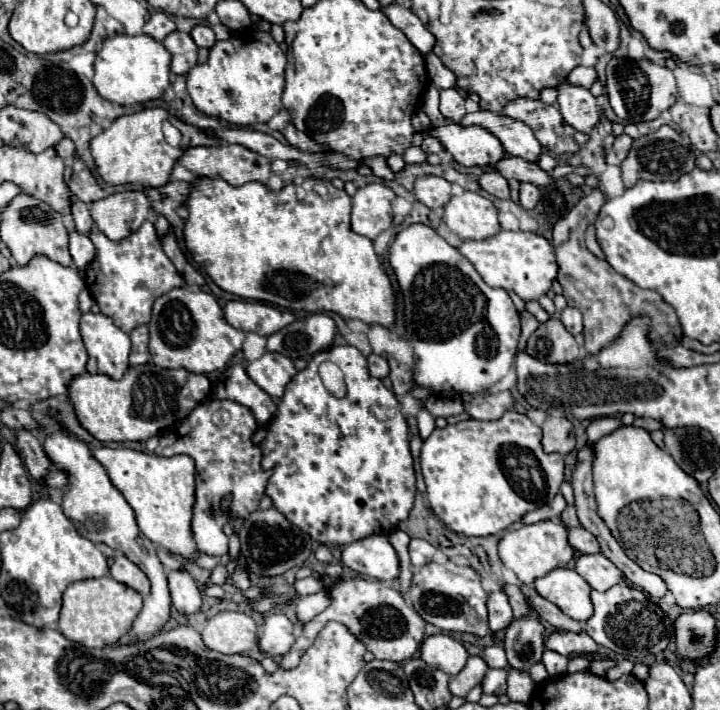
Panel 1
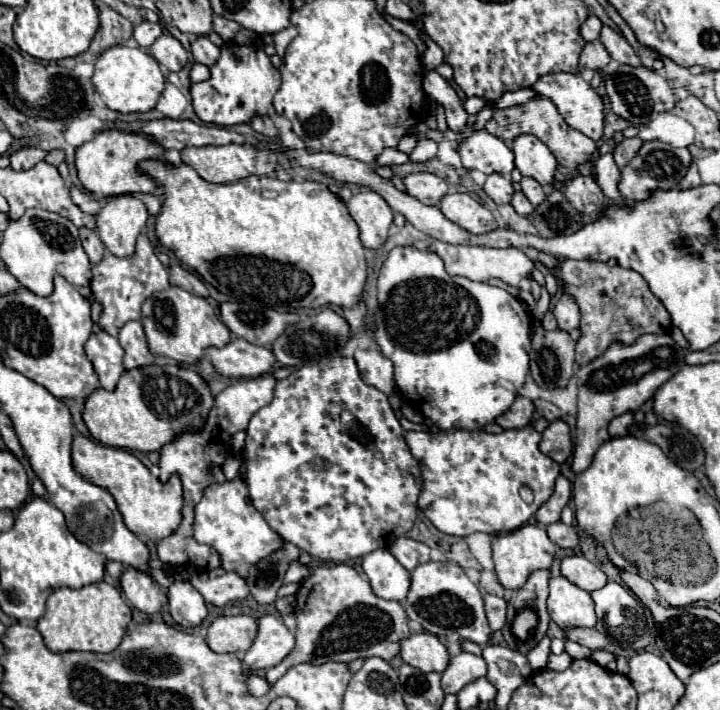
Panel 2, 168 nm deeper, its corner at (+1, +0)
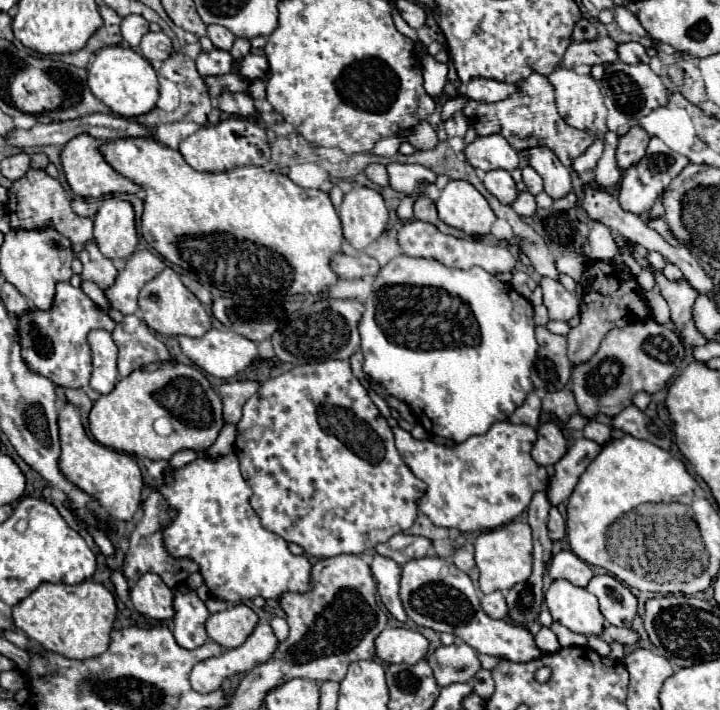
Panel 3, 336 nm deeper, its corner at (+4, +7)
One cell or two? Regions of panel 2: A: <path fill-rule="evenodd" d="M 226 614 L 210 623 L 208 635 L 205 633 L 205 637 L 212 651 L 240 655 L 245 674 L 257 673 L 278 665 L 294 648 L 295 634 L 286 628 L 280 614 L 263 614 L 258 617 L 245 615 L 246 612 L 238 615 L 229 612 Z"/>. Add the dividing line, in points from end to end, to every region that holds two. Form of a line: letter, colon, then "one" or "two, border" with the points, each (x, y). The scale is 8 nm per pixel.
A: two, border (257, 617), (256, 634), (249, 647), (241, 656)

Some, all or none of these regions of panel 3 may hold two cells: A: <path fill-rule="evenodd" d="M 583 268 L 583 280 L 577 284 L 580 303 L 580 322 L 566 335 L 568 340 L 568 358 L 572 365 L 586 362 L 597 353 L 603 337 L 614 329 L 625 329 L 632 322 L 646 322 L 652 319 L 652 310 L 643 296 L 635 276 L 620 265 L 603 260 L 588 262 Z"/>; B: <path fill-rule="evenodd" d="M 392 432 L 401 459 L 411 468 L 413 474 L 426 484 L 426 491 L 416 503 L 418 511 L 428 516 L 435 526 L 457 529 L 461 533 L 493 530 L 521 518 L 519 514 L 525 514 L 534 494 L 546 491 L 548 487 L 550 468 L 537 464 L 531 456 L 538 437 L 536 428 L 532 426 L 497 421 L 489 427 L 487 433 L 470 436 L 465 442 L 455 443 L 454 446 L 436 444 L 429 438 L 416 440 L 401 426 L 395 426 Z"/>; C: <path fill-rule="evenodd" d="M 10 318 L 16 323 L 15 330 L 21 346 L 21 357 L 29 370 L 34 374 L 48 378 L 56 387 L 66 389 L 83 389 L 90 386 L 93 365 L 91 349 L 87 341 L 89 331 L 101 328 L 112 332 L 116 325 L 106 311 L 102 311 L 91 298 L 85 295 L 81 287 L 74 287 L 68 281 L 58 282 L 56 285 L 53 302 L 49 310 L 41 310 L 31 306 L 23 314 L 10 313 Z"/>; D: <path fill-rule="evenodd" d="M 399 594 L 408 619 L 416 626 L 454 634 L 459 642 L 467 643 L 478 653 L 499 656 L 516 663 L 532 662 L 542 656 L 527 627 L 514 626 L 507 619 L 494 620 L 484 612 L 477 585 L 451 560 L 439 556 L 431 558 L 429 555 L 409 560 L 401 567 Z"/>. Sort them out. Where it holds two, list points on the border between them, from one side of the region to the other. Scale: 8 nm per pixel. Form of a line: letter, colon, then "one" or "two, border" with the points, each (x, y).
A: one
B: one
C: one
D: one

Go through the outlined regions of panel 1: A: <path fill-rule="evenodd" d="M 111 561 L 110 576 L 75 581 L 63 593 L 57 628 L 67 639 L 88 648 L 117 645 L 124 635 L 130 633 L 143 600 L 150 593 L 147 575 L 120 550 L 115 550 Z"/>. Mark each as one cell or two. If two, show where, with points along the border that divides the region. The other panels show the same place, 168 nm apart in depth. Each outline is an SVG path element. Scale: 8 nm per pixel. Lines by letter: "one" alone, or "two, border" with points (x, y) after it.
A: two, border (110, 576), (134, 588), (144, 597)

